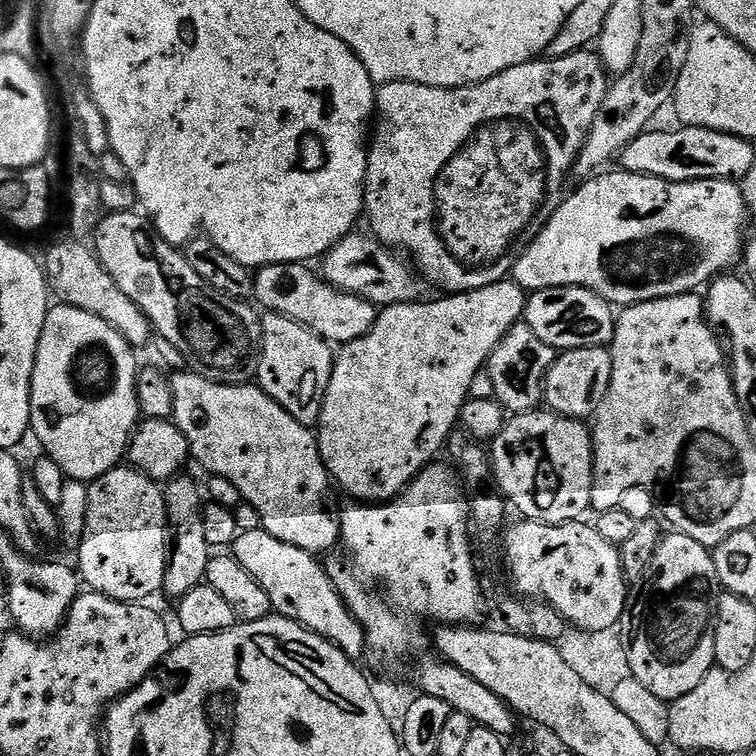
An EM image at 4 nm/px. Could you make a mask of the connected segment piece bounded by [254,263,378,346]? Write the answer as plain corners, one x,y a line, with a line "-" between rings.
302,263
268,264
259,269
254,276
255,303
268,312
296,320
333,346
349,344
367,334
376,321
377,305
335,288
319,271
311,272
308,268
311,267
307,263

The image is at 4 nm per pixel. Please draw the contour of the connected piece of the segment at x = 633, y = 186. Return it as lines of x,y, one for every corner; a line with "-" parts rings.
623,170
605,171
599,176
593,176
590,180
585,180
579,185
577,192
569,191
564,197
564,201
558,206
558,210
546,222
546,226
538,235
528,243
525,252
521,252
516,259
516,264
512,268
511,279
515,280
518,286
522,286
524,291
531,294
538,290
547,288
557,288
558,286
578,286
598,294
603,300
608,300
614,306
627,306
638,302
650,302
658,298
670,298
671,296
681,296
687,292
696,292
712,283
717,276
728,274
732,268
741,263
744,255
744,241
748,228
748,200
744,197
741,186
735,180
695,180
694,182
670,182
662,178
653,176
643,176
633,172

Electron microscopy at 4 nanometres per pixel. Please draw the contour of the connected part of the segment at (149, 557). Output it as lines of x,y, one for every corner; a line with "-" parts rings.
117,466
88,484
88,509
84,533
78,541
80,564
78,575
91,591
101,592
115,600
144,602
164,586
164,575
170,551
168,515
164,489
157,481
131,466

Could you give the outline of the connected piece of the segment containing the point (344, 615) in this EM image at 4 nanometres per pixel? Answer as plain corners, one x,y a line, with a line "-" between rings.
261,527
241,532
232,543
230,552
238,562
242,562
242,566
246,566
246,570
250,570
250,574
254,574
254,578
258,578
258,586
266,590
275,615
297,620
302,627
338,646
350,659
361,659
360,655
366,652
362,626
333,586
327,567
323,563
320,565
313,553
278,542
274,534
265,532

